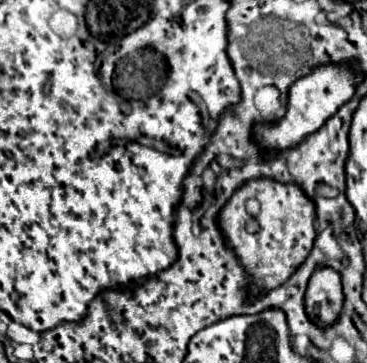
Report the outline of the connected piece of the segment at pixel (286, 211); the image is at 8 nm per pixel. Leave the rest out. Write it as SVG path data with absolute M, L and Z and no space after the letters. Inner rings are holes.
M254 178L240 186L220 212L220 228L240 258L246 272L250 272L254 292L276 288L286 282L294 268L306 260L316 238L316 204L298 184L278 182L274 178ZM256 198L260 202L260 212L254 216L260 224L256 234L246 232L246 222L250 214L246 212L246 202Z

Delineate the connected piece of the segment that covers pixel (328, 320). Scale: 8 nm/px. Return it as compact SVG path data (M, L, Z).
M318 266L306 290L306 312L310 320L320 326L332 324L340 316L342 300L340 274L330 266Z

